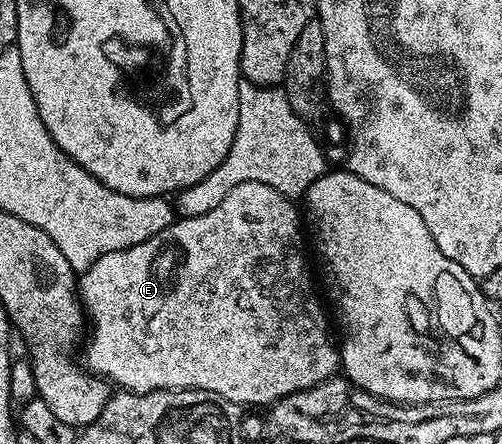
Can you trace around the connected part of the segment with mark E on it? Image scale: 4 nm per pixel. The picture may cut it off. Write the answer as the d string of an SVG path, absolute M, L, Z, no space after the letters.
M239 183L239 187L231 187L231 191L227 191L223 200L212 211L207 211L207 215L174 220L159 235L143 243L123 251L107 251L107 255L95 259L95 263L91 263L91 267L84 270L79 277L81 303L91 326L88 334L89 346L85 349L86 362L84 361L88 372L104 377L121 391L150 393L160 389L198 389L211 391L242 407L268 407L295 391L310 389L320 381L328 381L338 372L339 349L334 342L333 345L329 342L329 321L325 318L325 309L321 306L316 291L313 290L313 277L309 274L309 265L305 262L304 251L301 250L303 221L302 218L301 221L297 218L297 209L293 205L296 204L290 198L275 191L275 187L267 187L267 183Z

